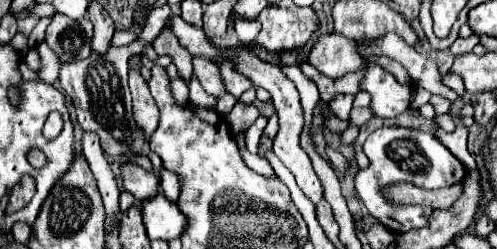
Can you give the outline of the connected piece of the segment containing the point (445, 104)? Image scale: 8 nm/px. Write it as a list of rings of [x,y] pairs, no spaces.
[[[431,95],[429,103],[435,107],[437,115],[445,115],[449,111],[449,107],[451,107],[451,101],[445,99],[445,97],[441,97],[441,95]]]

